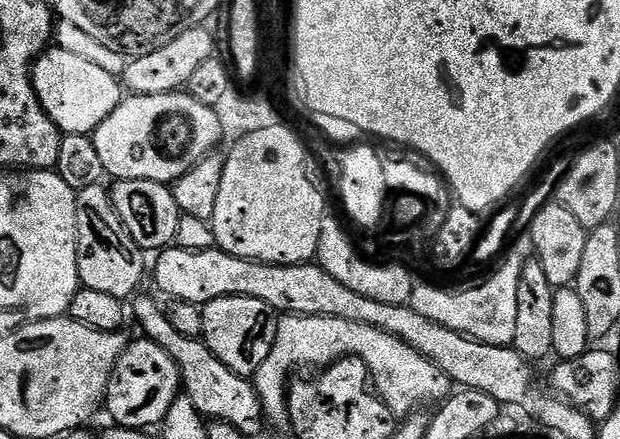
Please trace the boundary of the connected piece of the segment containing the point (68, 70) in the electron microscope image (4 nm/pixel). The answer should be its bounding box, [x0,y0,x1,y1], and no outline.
[32,46,124,136]

